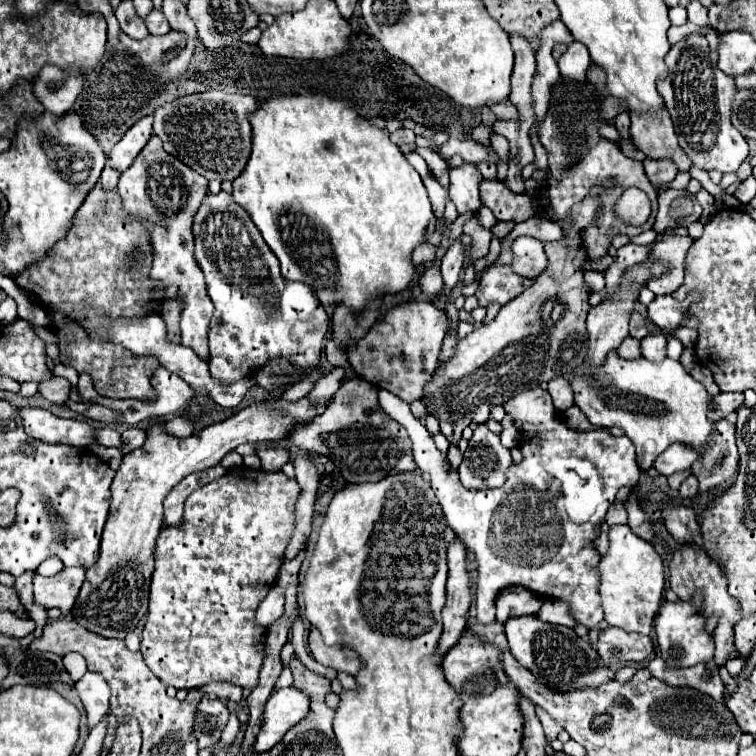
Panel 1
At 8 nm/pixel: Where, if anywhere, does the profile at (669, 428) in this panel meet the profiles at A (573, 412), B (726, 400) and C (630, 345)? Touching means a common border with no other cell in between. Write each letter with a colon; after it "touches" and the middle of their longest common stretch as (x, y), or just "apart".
A: touches (586, 416)
B: touches (707, 412)
C: touches (627, 358)

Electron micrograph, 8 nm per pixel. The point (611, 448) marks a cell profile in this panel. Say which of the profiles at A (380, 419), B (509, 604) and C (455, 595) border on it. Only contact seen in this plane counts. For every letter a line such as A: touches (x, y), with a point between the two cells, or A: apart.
A: touches (402, 426)
B: touches (513, 586)
C: touches (463, 543)

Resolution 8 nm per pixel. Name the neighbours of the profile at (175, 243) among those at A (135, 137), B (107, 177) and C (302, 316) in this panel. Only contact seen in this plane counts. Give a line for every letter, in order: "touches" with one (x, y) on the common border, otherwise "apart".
A: touches (138, 153)
B: touches (118, 179)
C: touches (203, 275)

